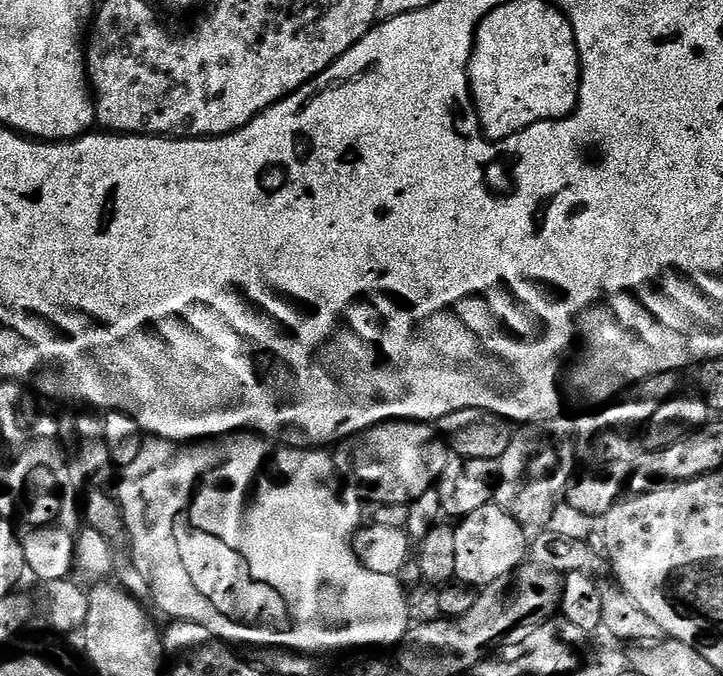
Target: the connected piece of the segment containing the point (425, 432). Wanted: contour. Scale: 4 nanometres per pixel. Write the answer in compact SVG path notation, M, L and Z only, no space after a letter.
M424 422L377 424L375 428L368 428L357 436L339 441L334 452L336 468L341 477L349 485L352 483L351 487L365 501L373 500L376 506L409 505L422 498L422 494L435 489L436 481L440 479L442 470L446 470L450 459L449 449L437 429Z

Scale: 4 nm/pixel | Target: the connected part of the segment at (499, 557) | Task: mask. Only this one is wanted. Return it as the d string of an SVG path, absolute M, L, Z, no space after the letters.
M494 502L474 510L455 525L454 534L458 559L454 566L456 580L469 586L483 586L506 578L525 563L530 552L530 536L523 524L519 524L506 510Z

